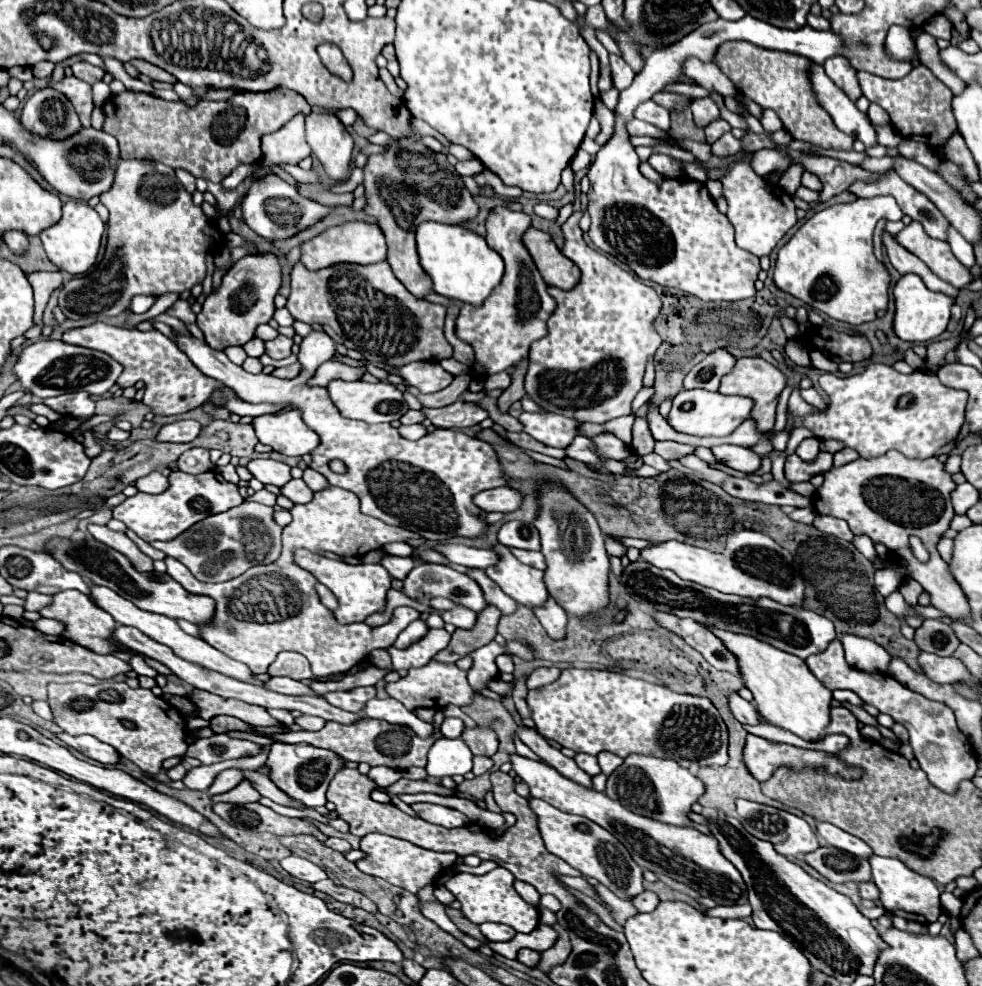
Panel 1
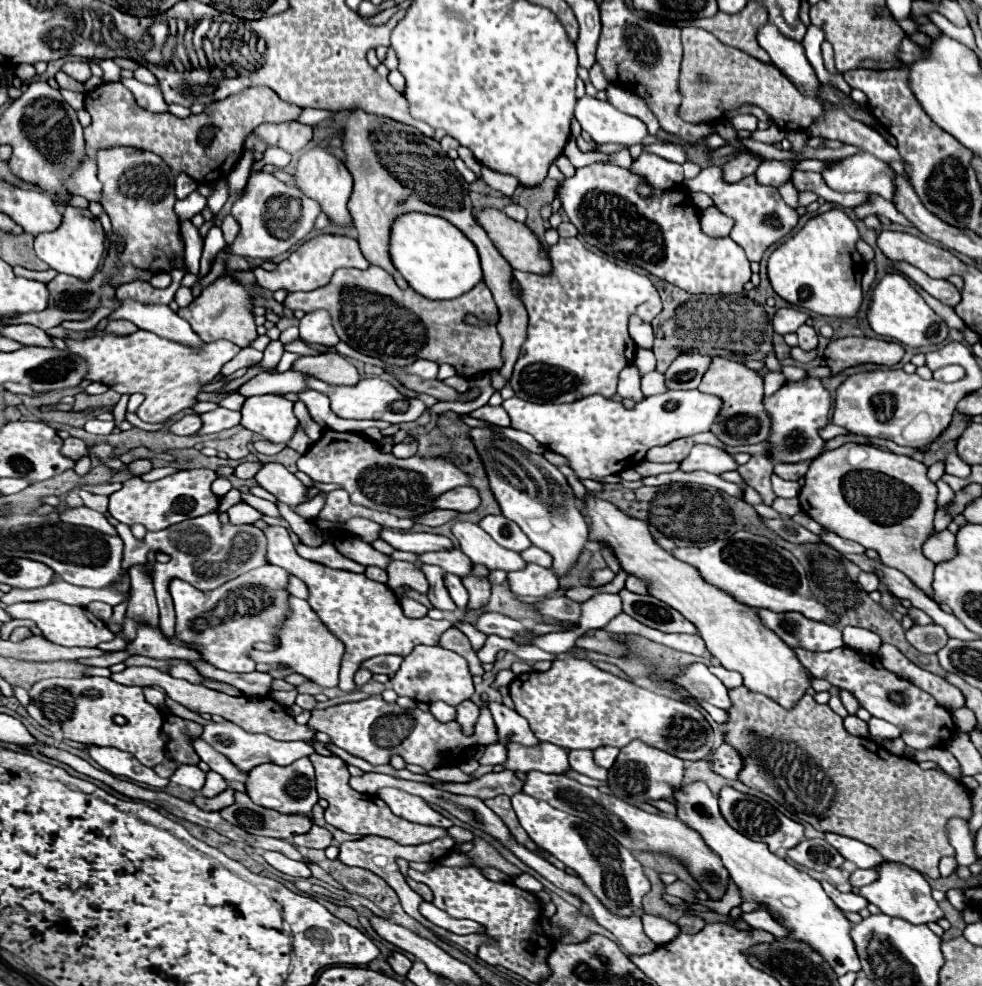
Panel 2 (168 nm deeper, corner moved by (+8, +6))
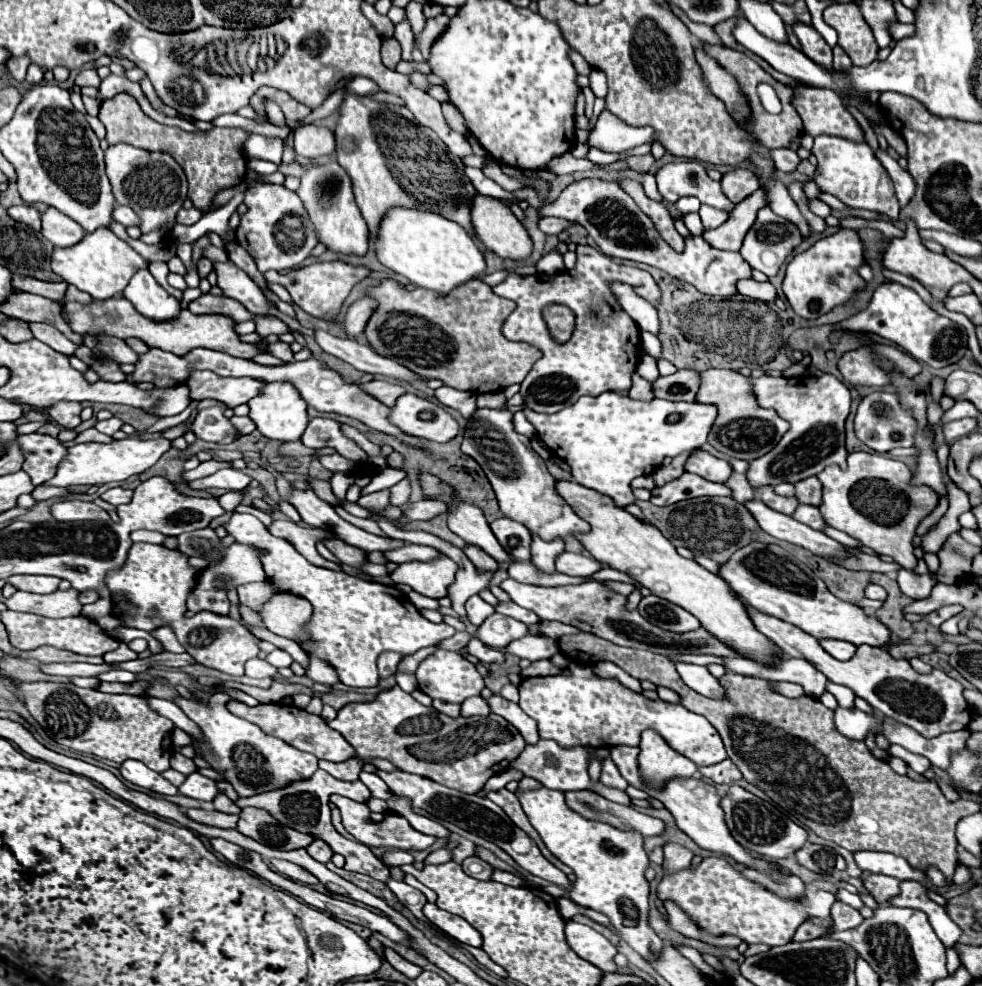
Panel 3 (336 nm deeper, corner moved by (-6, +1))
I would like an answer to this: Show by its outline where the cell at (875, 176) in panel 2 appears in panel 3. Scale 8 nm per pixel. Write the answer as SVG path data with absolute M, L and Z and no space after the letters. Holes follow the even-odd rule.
M820 135L814 139L812 153L818 159L820 175L816 177L818 187L824 193L830 193L844 201L850 207L856 209L870 209L884 213L892 219L892 213L898 213L900 205L894 197L894 185L890 185L890 177L886 177L886 171L882 165L878 165L878 157L874 157L874 151L866 143L854 143L832 135Z

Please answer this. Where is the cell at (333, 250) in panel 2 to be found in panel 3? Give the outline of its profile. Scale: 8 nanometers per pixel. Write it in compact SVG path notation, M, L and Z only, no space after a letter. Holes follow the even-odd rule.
M336 259L336 261L324 261L324 263L310 263L306 267L292 269L288 273L270 271L270 273L264 273L264 277L268 283L282 285L292 295L292 301L298 307L302 307L306 313L334 321L336 313L340 311L340 307L342 307L344 299L348 297L348 293L352 291L352 287L358 285L362 279L366 279L370 273L372 271L364 265L352 265L352 263L344 263L344 261Z

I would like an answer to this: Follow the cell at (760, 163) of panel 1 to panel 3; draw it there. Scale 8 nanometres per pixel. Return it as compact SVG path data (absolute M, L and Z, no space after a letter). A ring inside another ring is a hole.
M732 169L722 177L722 191L732 203L740 203L744 197L754 193L758 185L758 177L754 177L748 169Z

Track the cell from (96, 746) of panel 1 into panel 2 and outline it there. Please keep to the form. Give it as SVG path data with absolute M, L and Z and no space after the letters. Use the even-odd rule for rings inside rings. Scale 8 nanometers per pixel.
M88 746L88 754L92 760L96 760L106 772L116 776L126 776L132 782L140 782L152 788L166 788L170 780L160 778L152 768L140 764L134 756L128 752L116 750L116 748L100 748L100 746Z

